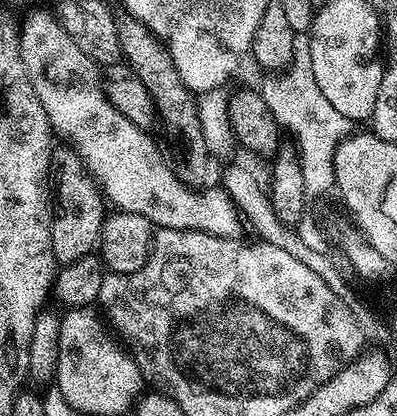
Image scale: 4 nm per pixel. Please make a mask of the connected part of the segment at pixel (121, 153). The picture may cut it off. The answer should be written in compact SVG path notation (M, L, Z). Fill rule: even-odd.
M60 20L54 25L29 25L29 29L19 29L19 48L23 67L27 67L27 79L31 87L35 87L35 95L39 95L39 103L43 103L43 111L47 111L50 130L57 133L58 138L66 139L84 159L90 173L101 186L102 194L110 206L122 213L138 213L143 215L157 229L194 229L200 233L210 233L216 237L237 237L239 214L228 194L223 188L198 191L186 189L166 154L157 150L146 130L140 129L130 119L125 119L108 102L102 89L103 77L100 77L97 62L87 54L79 51L79 43L67 35Z

